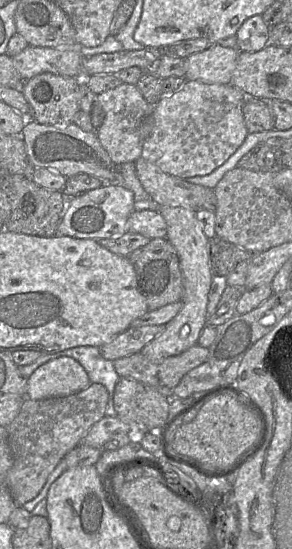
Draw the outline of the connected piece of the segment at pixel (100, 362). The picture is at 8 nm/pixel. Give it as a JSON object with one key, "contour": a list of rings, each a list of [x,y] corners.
{"contour":[[[80,346],[57,352],[57,358],[67,356],[78,361],[88,373],[92,383],[104,385],[108,391],[106,416],[117,417],[113,396],[115,387],[121,378],[116,372],[113,362],[104,358],[99,347]]]}

